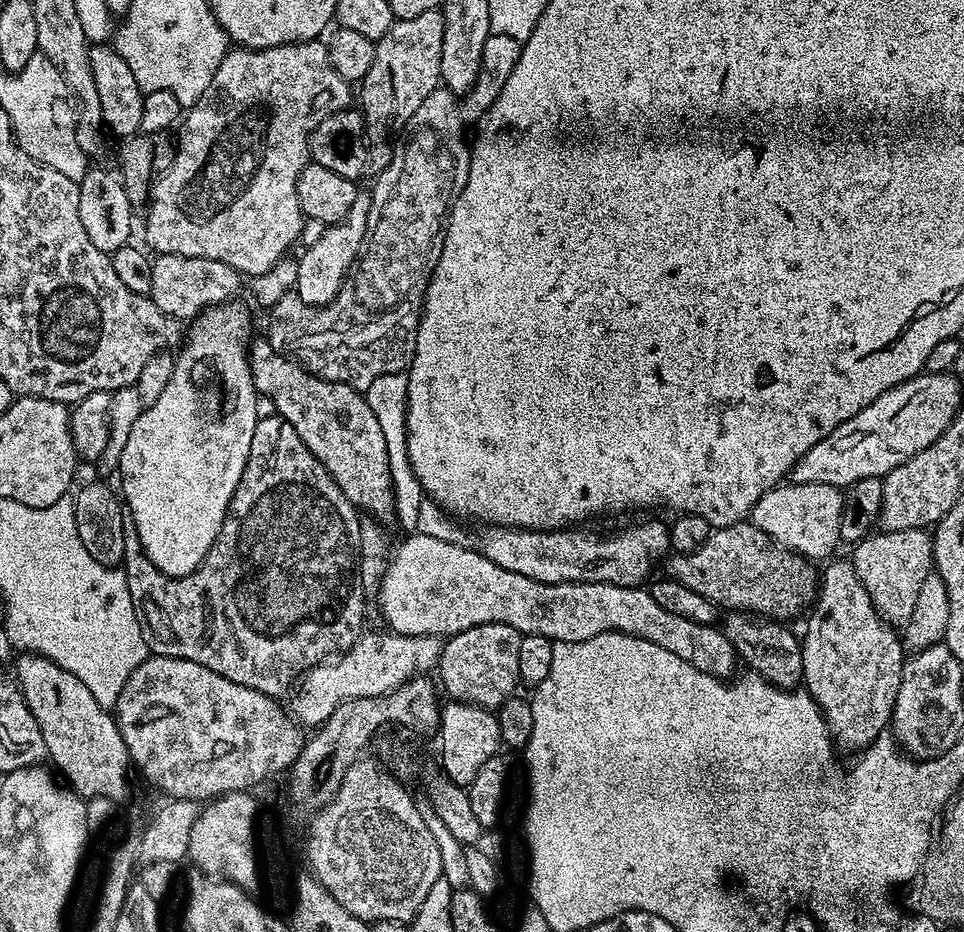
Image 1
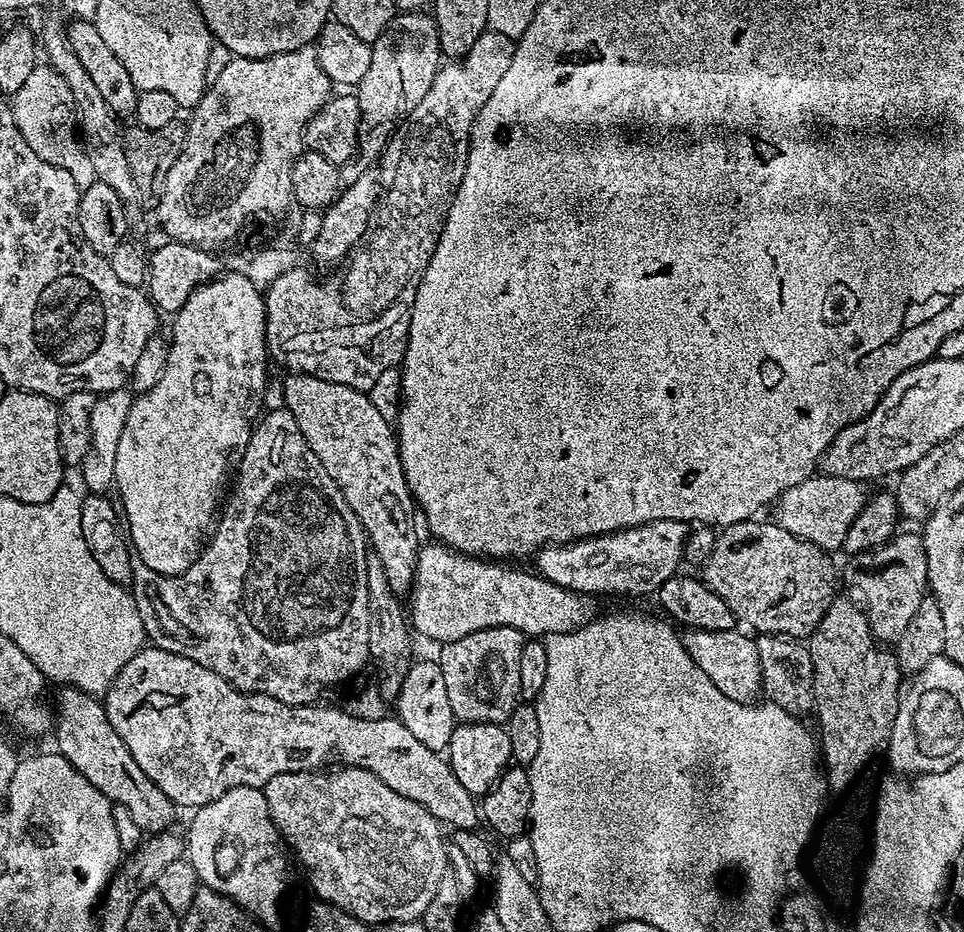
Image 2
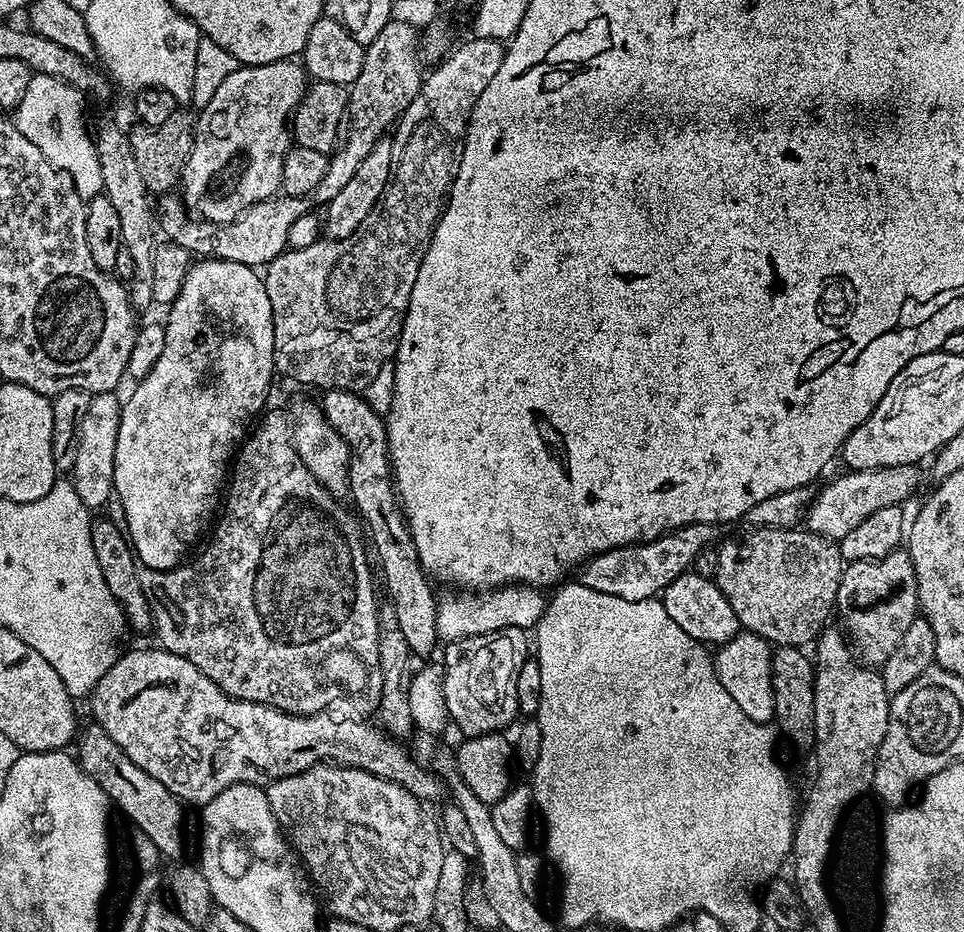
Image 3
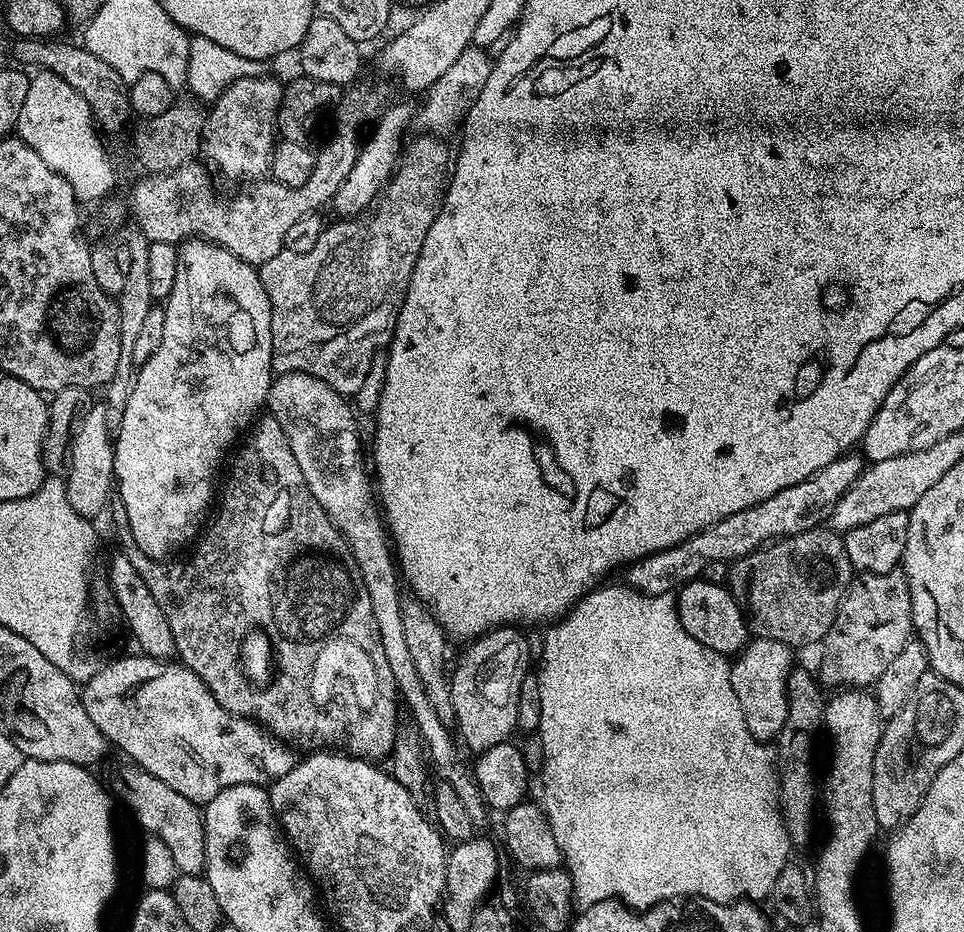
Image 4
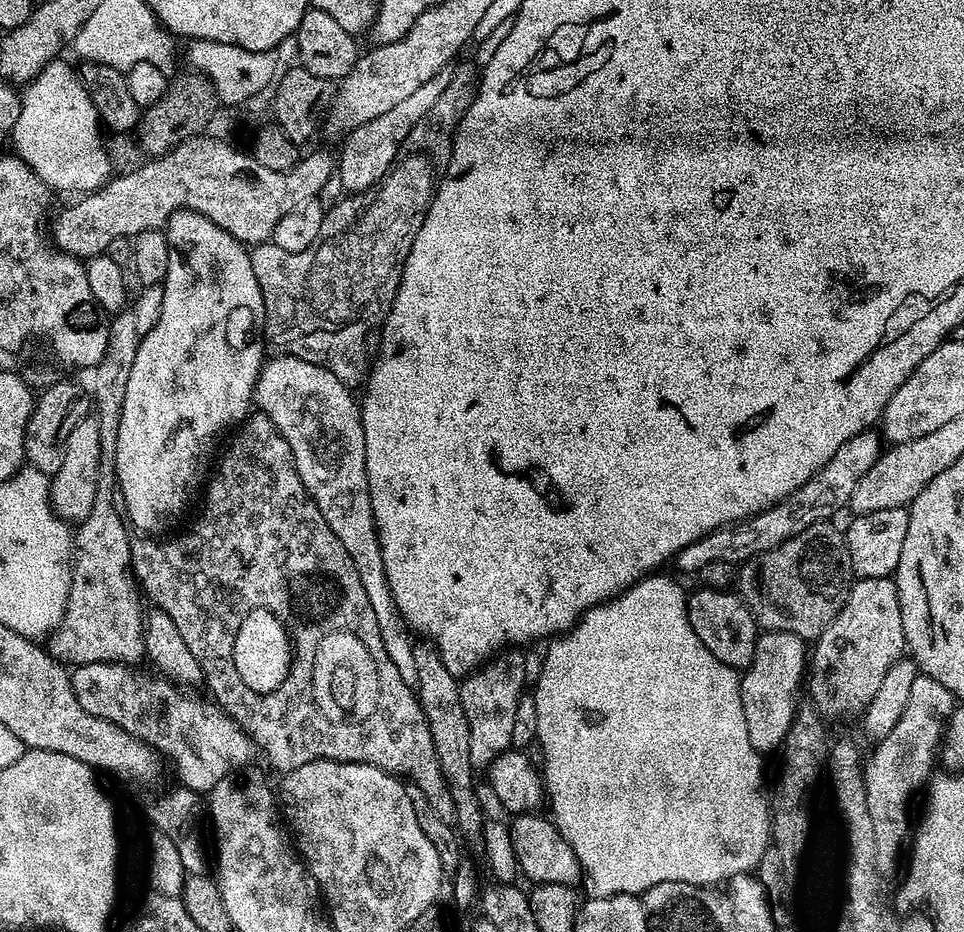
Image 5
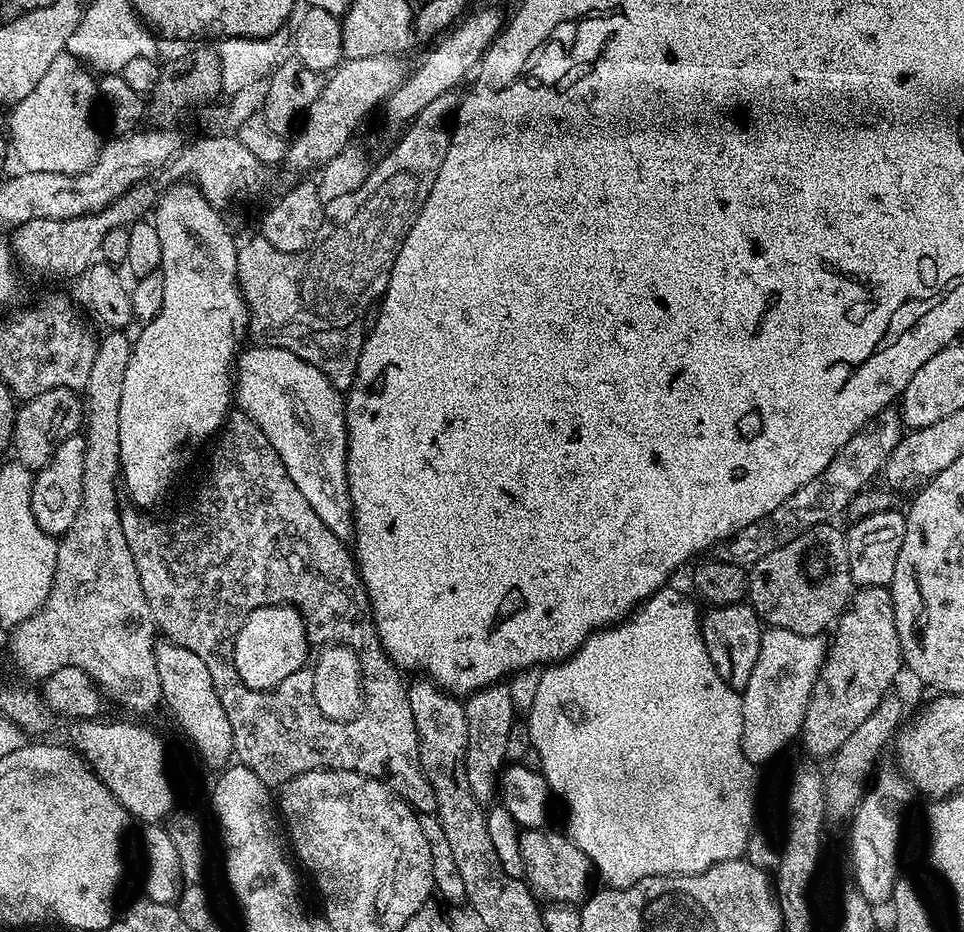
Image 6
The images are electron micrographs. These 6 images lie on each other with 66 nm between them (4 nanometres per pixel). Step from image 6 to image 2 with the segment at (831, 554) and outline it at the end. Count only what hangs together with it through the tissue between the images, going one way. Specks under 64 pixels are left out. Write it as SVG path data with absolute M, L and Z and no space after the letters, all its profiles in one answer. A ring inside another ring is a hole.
M759 518L743 520L737 524L729 524L721 532L724 533L713 542L712 553L709 554L708 561L704 564L704 573L702 573L702 579L705 584L710 586L710 590L714 590L718 594L718 598L722 598L722 602L726 602L726 606L730 606L730 610L735 614L737 621L741 625L745 624L745 626L743 625L745 629L753 628L753 630L748 629L753 633L770 636L787 636L789 638L807 638L811 636L812 631L818 626L822 614L826 614L826 610L832 605L833 600L838 595L838 589L836 589L836 568L832 565L833 557L825 552L823 548L814 546L810 542L806 542L802 538L790 534L782 525L775 522L767 524L766 521L759 520Z

